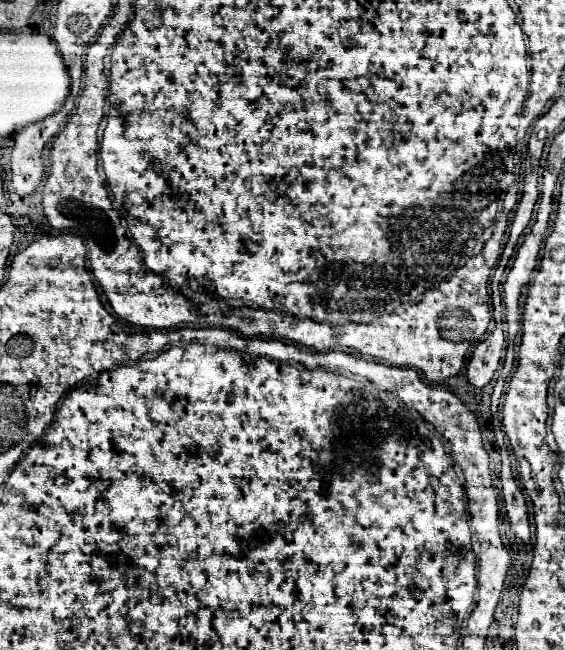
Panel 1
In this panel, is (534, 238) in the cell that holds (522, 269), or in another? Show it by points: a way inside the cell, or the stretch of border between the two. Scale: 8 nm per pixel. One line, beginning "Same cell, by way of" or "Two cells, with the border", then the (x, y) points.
Same cell, by way of (529, 254)

